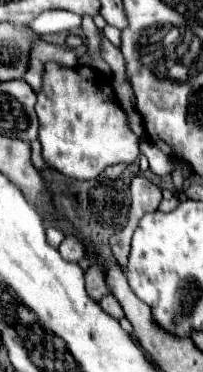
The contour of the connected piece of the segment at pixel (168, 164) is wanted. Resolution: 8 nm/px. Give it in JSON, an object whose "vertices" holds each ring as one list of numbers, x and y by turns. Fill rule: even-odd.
{"vertices":[[142,139,142,141,140,141,140,151,148,157,148,161,150,161,150,169,152,169,156,175,172,173,174,163,172,163,164,153,162,153,162,149,156,149,150,141]]}

